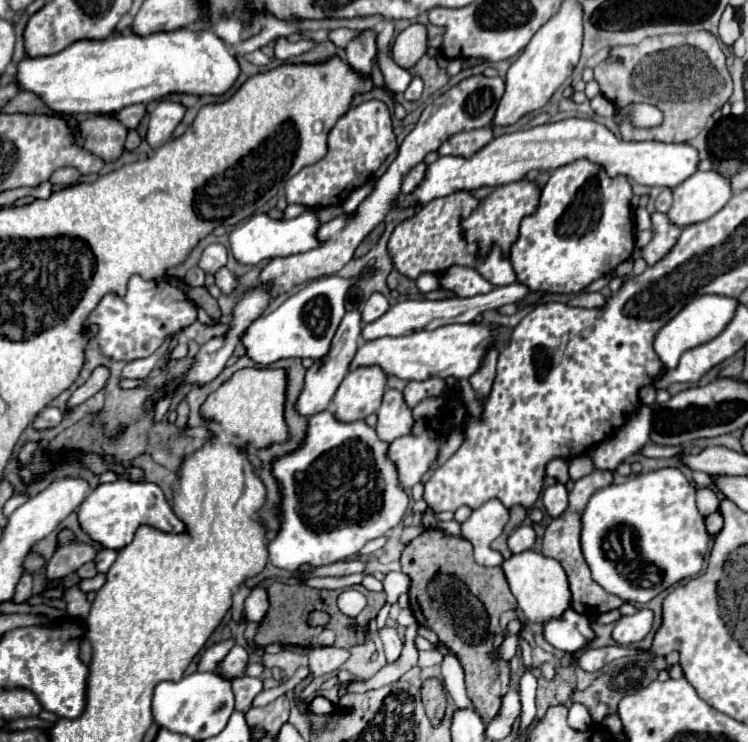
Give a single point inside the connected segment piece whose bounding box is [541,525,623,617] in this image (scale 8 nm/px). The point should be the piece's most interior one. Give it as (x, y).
(561, 542)

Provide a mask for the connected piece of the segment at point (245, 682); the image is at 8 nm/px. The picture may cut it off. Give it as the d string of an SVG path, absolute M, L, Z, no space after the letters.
M237 677L233 679L233 693L235 693L235 709L237 711L249 711L253 699L257 693L263 691L263 681L259 677Z

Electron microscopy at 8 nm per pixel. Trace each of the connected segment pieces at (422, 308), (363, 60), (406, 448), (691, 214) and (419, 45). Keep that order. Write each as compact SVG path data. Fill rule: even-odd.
M511 283L511 285L503 285L503 287L495 287L491 293L485 295L475 295L475 297L451 297L451 299L439 299L439 301L425 301L425 299L405 299L399 301L397 305L393 305L381 319L369 323L363 327L363 339L371 341L371 339L379 339L379 337L399 337L399 335L409 335L421 329L435 329L447 323L471 323L475 321L483 311L487 309L497 309L509 303L519 303L525 295L529 293L529 287L523 283Z
M375 29L361 31L357 37L353 37L347 43L345 53L353 69L357 69L359 73L371 75L371 59L377 53L377 31Z
M425 429L421 435L405 435L391 443L389 457L397 461L401 485L413 487L439 457L439 433Z
M697 171L673 189L669 219L679 227L699 223L715 215L731 199L731 179L717 171Z
M411 25L397 35L395 63L403 69L413 67L427 51L427 29L423 25Z

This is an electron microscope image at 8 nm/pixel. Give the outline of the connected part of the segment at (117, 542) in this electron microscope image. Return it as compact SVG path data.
M117 479L113 483L101 483L81 503L77 517L79 517L81 529L95 543L99 543L105 549L115 549L115 551L129 545L129 541L133 541L137 527L141 527L141 525L151 525L165 533L183 533L185 531L185 525L169 507L163 491L155 483L149 483L149 481Z

